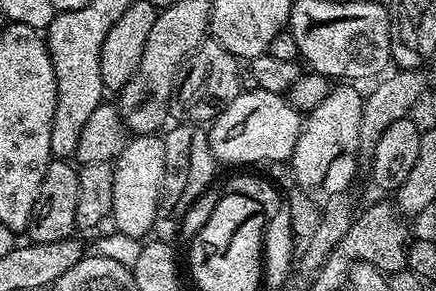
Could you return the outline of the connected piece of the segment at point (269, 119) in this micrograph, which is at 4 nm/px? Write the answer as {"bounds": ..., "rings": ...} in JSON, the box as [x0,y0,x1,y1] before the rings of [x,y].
{"bounds":[208,88,300,167],"rings":[[[251,88],[252,91],[245,90],[239,92],[236,98],[230,102],[221,114],[211,122],[208,129],[210,136],[210,148],[213,151],[217,162],[238,163],[240,167],[244,163],[260,163],[262,161],[282,161],[289,160],[292,152],[295,151],[298,136],[294,134],[294,119],[300,113],[293,108],[291,102],[283,95],[260,88]]]}

